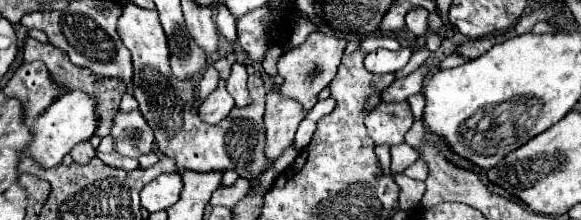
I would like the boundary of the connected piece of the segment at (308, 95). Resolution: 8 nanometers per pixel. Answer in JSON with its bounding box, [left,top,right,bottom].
[272,32,346,110]

